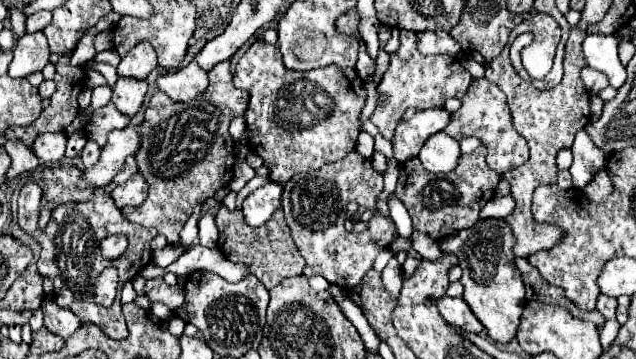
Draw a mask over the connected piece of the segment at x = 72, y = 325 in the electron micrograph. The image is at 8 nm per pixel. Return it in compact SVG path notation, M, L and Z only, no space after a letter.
M43 299L41 309L45 313L45 327L49 327L49 331L55 331L63 339L69 339L81 327L81 319L73 311L57 307L53 299Z

